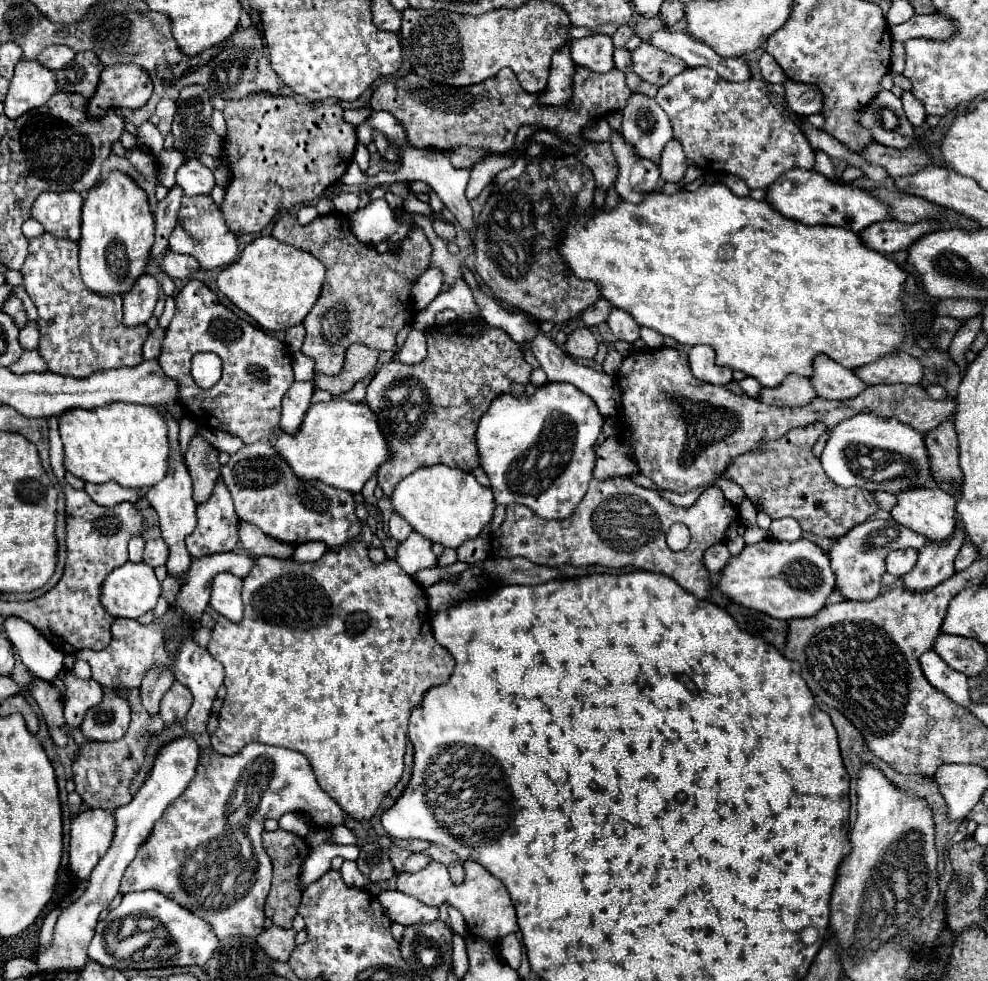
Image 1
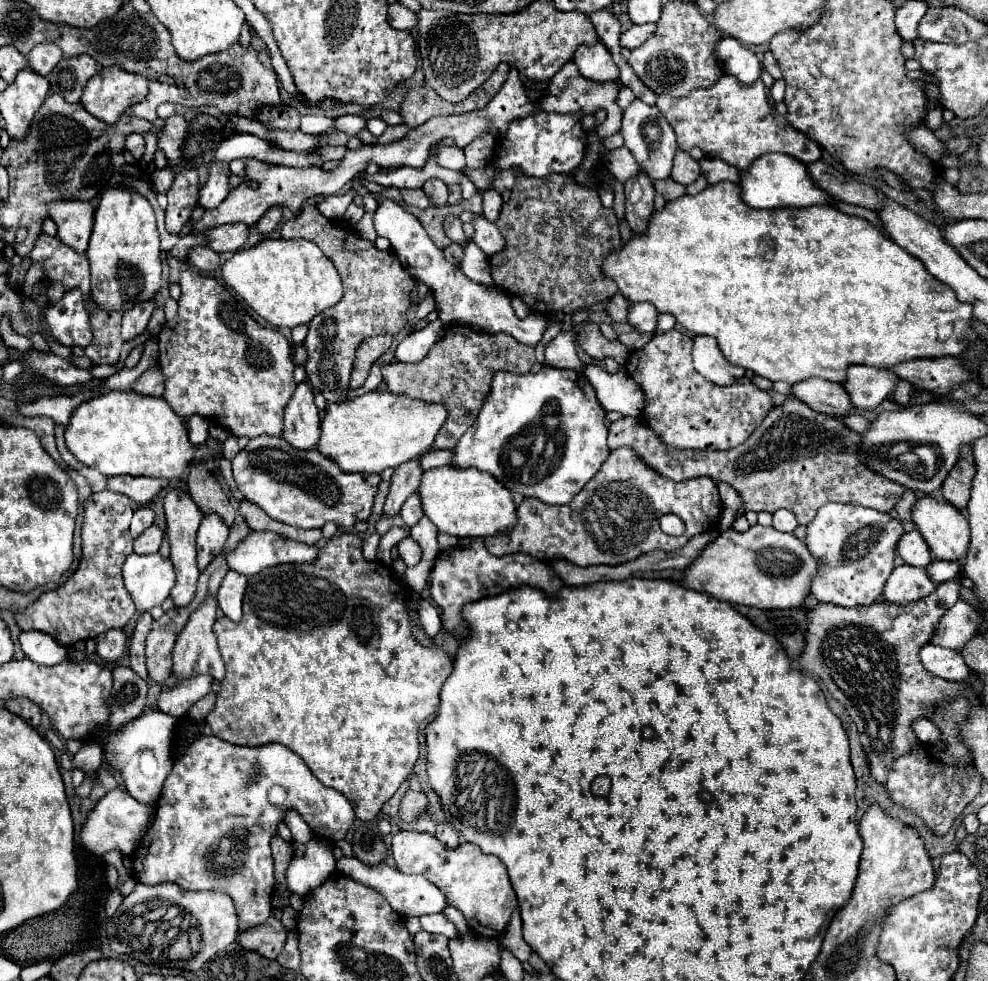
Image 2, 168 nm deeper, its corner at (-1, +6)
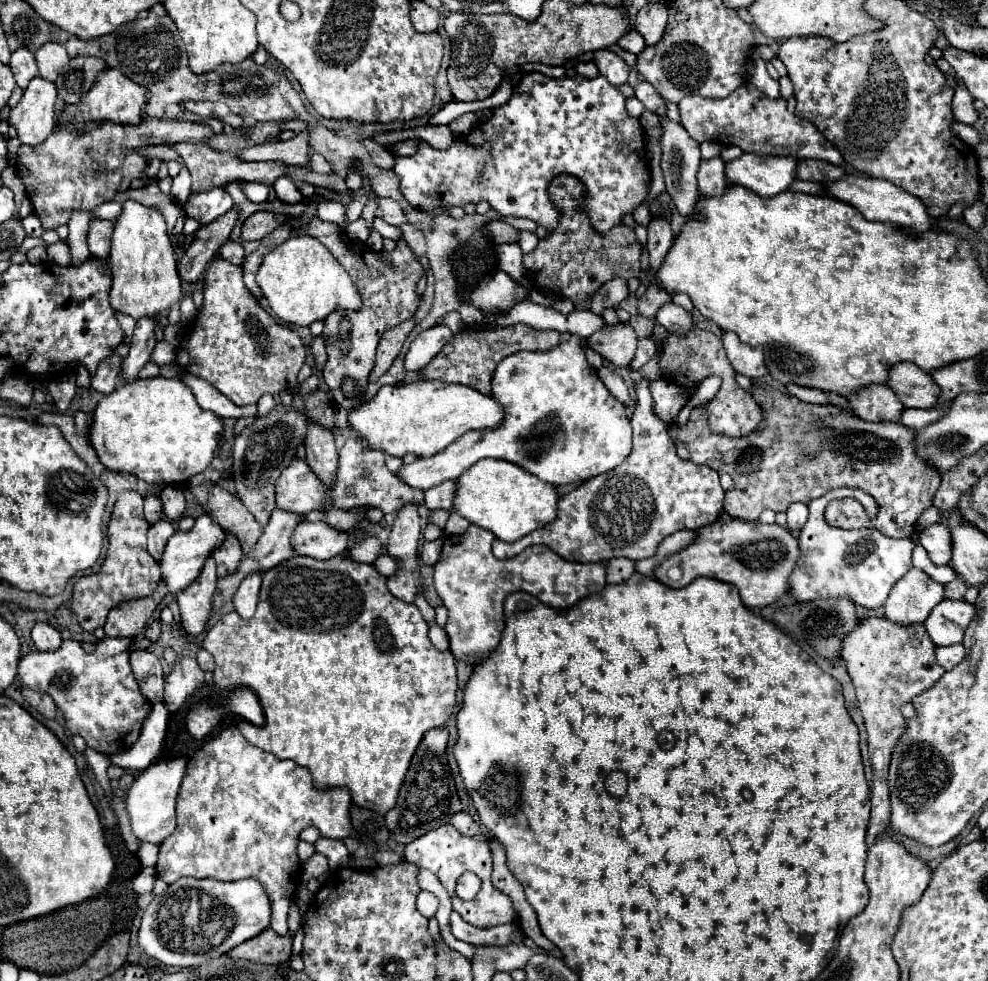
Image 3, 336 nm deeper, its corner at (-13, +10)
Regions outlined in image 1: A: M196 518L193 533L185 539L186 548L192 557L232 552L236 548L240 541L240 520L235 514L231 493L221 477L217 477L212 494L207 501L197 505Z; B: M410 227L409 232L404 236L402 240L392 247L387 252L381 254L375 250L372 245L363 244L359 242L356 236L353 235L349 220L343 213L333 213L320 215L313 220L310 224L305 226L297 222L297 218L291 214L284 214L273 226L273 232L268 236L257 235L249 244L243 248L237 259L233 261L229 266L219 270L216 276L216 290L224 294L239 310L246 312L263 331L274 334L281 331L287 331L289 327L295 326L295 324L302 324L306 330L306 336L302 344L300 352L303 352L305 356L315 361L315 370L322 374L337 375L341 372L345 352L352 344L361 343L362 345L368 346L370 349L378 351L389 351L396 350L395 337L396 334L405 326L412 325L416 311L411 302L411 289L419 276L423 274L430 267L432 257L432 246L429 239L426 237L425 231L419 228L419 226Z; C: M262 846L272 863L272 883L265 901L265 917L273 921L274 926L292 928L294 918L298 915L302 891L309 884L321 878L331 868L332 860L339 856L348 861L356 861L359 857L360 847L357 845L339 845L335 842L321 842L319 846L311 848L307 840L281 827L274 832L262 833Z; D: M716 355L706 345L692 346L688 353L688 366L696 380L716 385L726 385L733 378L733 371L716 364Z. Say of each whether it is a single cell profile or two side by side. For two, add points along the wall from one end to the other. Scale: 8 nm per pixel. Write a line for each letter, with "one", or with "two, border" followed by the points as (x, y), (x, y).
A: one
B: two, border (271, 235), (278, 241), (308, 251), (324, 268), (320, 291), (302, 323)
C: two, border (312, 849), (308, 852), (308, 856), (300, 870), (299, 885), (302, 889)
D: one

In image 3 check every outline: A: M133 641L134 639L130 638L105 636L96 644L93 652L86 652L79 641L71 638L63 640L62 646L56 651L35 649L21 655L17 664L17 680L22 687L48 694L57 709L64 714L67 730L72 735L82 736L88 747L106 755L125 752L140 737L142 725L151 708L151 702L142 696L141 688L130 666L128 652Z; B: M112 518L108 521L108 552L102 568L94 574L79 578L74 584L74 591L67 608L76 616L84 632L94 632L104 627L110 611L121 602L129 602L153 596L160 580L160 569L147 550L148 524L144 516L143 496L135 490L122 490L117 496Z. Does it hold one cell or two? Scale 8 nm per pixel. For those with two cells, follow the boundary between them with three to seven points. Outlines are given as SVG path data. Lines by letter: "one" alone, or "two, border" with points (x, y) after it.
A: one
B: one

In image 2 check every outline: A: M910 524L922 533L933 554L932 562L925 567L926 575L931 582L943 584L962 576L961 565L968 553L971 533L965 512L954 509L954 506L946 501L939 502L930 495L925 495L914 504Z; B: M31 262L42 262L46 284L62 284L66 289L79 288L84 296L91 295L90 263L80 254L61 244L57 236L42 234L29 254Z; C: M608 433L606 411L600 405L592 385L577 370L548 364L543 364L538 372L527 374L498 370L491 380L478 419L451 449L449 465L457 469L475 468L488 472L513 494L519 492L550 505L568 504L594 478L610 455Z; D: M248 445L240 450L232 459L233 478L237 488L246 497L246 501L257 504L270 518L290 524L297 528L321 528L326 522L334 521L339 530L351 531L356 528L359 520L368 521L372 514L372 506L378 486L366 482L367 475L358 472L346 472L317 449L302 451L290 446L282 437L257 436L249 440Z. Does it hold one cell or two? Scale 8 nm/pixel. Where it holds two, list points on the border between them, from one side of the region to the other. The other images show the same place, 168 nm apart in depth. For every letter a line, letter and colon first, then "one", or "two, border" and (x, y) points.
A: two, border (933, 559), (943, 559), (950, 562), (959, 560), (961, 562)
B: one
C: one
D: one

